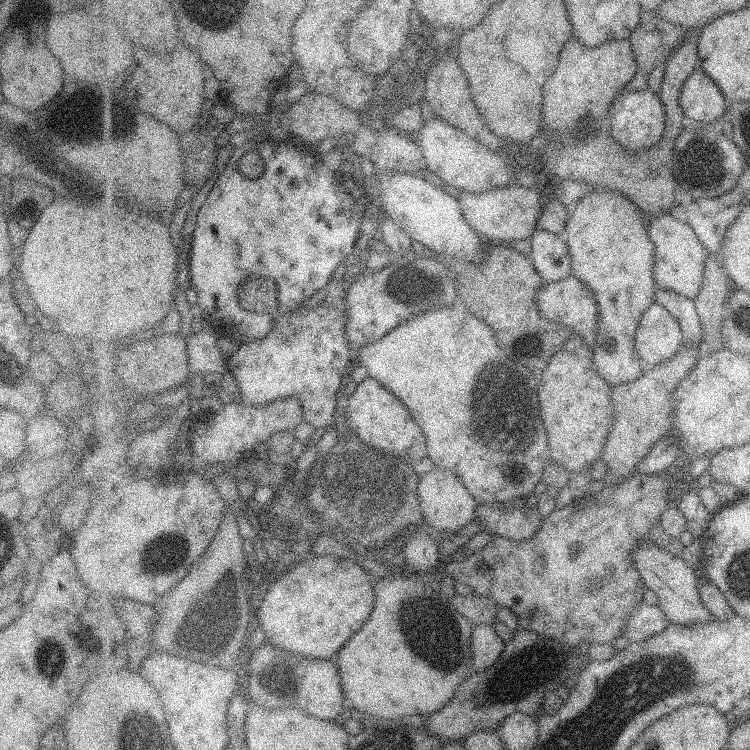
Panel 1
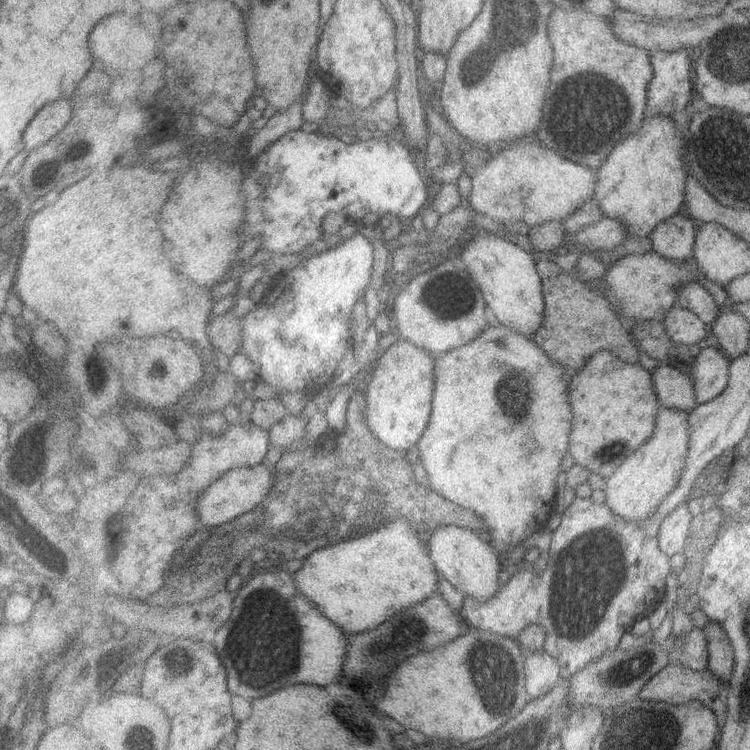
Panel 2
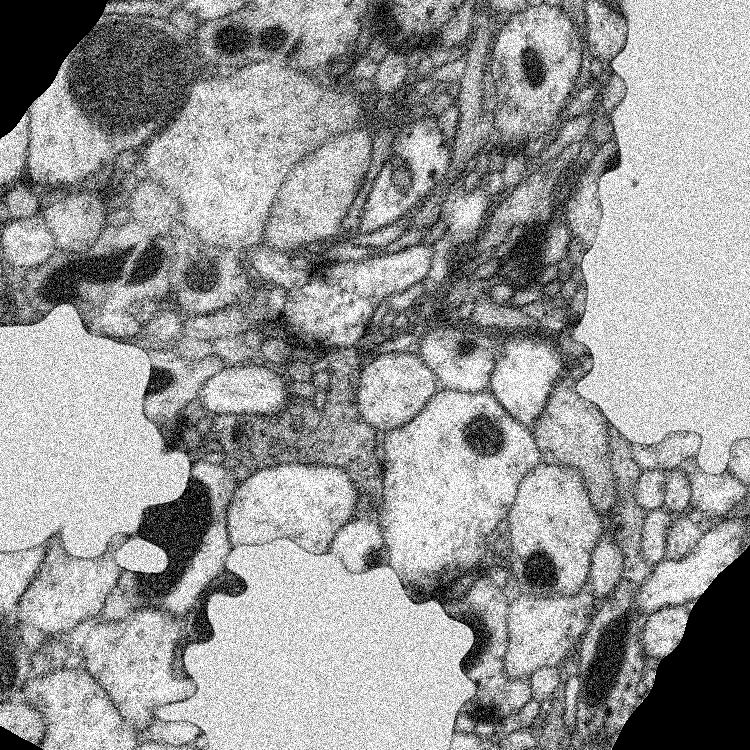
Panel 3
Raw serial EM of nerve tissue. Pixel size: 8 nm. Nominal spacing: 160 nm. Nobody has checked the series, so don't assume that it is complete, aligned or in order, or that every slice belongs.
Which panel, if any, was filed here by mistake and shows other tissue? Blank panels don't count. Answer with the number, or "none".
none

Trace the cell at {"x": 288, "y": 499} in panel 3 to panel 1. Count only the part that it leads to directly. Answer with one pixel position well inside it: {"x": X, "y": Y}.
{"x": 317, "y": 607}

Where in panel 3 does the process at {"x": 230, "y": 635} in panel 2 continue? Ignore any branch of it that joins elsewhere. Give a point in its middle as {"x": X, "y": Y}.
{"x": 182, "y": 542}

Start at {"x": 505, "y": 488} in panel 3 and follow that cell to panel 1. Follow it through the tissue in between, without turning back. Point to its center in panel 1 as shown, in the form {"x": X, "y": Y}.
{"x": 481, "y": 414}

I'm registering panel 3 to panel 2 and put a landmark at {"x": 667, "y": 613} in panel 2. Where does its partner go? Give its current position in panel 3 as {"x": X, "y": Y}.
{"x": 514, "y": 740}

